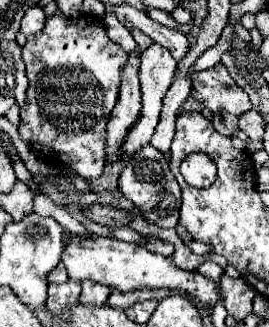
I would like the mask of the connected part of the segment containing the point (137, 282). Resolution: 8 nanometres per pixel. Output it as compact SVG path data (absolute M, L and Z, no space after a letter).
M72 236L68 246L62 252L62 262L66 264L68 276L72 280L94 280L100 284L106 284L110 288L118 288L122 292L142 290L142 288L178 288L192 296L196 296L200 302L204 302L208 308L212 308L218 300L218 286L204 278L200 272L186 272L176 268L174 262L170 262L164 256L152 254L144 246L128 244L116 238L102 238L92 236L90 240L82 240L78 236Z

